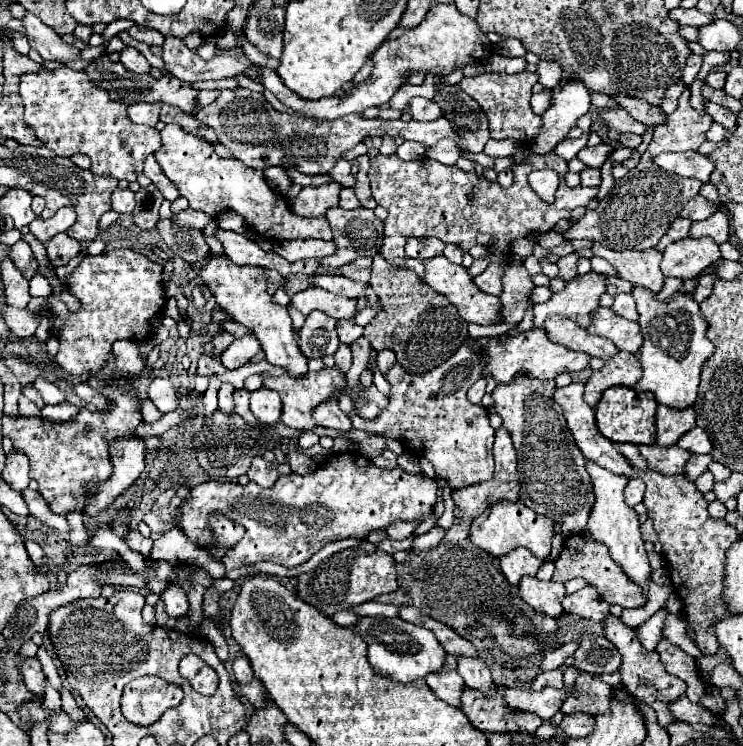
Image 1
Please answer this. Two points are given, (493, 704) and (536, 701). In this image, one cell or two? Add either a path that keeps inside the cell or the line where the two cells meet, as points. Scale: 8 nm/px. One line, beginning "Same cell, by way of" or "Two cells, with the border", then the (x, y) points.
Two cells, with the border (510, 689), (506, 693), (506, 703), (510, 705), (510, 707), (513, 710), (532, 712), (533, 714), (540, 716), (542, 718), (542, 721)

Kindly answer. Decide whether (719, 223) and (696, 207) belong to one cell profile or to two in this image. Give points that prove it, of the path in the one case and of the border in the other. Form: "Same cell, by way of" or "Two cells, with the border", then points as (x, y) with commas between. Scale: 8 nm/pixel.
Two cells, with the border (693, 221), (698, 222), (701, 220), (706, 220), (709, 216), (711, 216), (711, 214), (714, 214), (718, 209)

